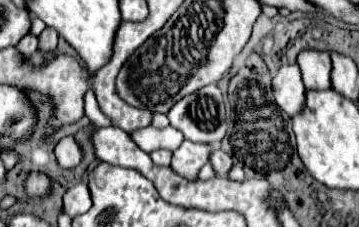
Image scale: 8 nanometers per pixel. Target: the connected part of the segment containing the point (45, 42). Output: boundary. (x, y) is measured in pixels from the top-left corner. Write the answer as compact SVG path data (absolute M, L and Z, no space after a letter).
M44 29L42 33L40 33L40 43L38 43L38 49L42 51L42 53L52 53L52 51L56 51L56 45L58 45L59 35L56 31L52 31L52 29Z

